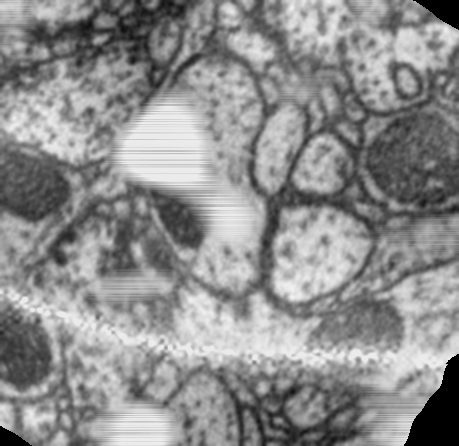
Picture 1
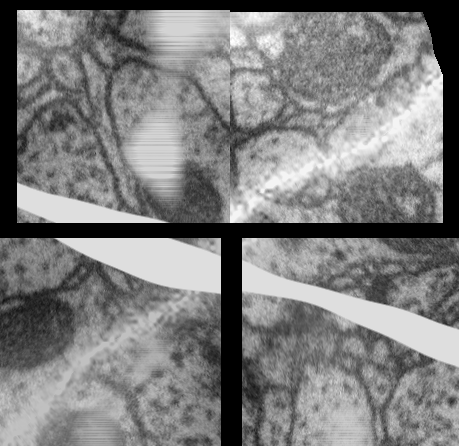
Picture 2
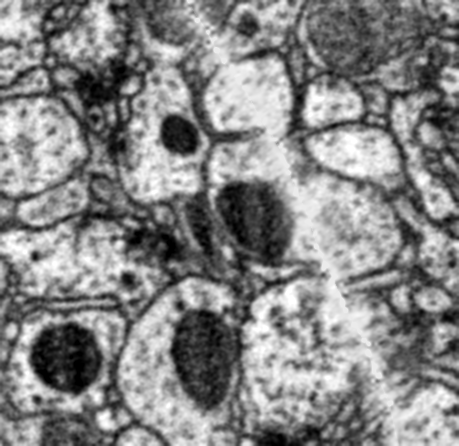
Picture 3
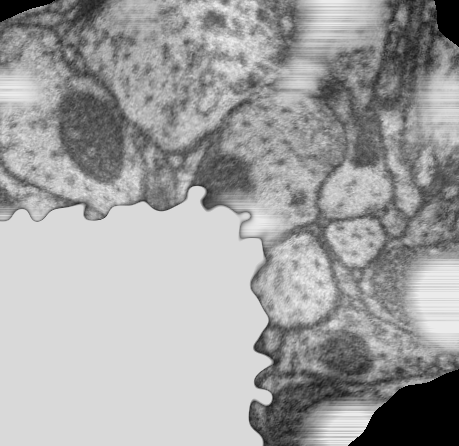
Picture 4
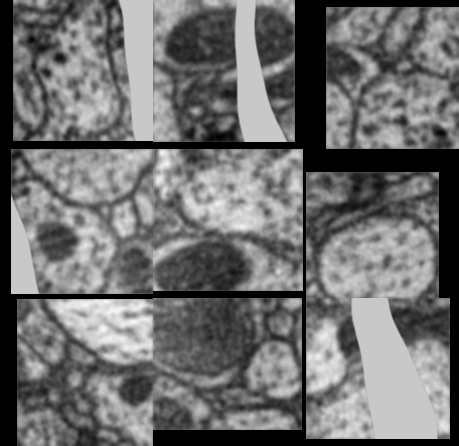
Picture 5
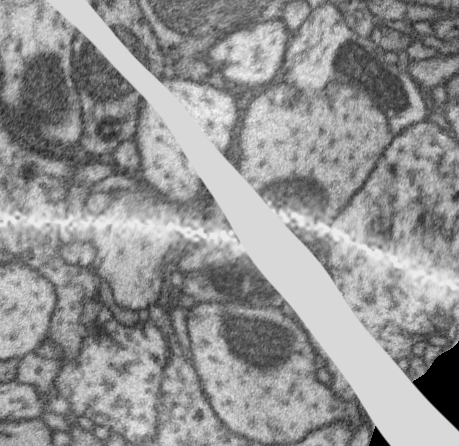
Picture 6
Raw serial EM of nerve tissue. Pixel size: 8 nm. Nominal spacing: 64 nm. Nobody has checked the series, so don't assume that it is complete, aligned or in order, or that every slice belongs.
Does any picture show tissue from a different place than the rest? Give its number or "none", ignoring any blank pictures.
none

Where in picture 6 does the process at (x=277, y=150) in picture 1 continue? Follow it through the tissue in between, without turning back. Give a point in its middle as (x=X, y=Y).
(x=323, y=47)

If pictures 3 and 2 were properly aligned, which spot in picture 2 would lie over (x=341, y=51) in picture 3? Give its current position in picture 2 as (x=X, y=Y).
(x=302, y=78)

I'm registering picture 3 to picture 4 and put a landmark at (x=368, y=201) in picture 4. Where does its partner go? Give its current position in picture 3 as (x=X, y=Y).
(x=368, y=135)

